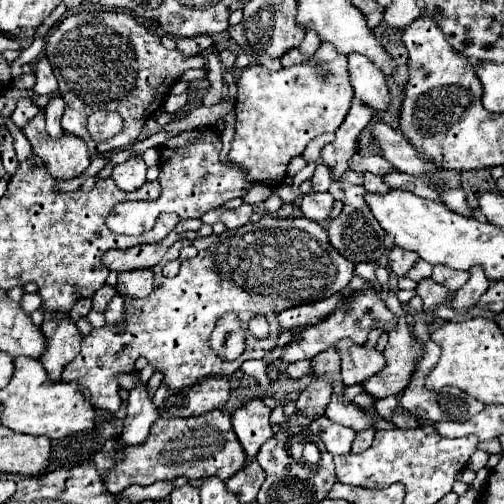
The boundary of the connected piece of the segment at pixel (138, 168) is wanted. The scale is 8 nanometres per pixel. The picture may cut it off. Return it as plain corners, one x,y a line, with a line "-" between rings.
135,156
129,158
125,164
115,166
111,178
123,192
133,192
145,184
145,172
147,172
145,162
139,156

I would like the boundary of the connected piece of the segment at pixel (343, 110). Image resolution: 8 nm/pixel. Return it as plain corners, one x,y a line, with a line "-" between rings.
321,44
321,46
319,46
319,50
315,52
315,56
311,56
309,60
305,60
305,62
303,62
303,64
299,64
299,66
281,68
279,72
271,72
271,70
263,68
261,64
243,68
243,72
241,72
241,76
239,76
239,82
237,82
237,104
235,104
235,138
233,138
233,144
231,144
229,162
237,164
241,170
245,170
245,174
247,174
247,180
249,180
249,182
263,182
263,184
267,182
267,186
277,188
277,186
279,186
279,184
285,180
285,176
287,176
287,166
289,166
291,158
301,156
309,140
313,140
315,136
325,134
325,132
335,132
335,130
341,126
343,118
347,116
347,112
349,112
349,108
351,108
351,96
353,96
353,94
351,94
351,82
349,82
349,74
347,74
347,56
339,54
339,52
337,52
337,50
335,50
331,44

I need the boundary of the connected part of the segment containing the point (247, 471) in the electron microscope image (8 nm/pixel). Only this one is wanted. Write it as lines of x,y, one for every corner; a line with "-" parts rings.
257,462
247,464
241,468
233,478
227,480
227,488
237,494
241,502
253,502
257,498
257,492
265,480
265,472

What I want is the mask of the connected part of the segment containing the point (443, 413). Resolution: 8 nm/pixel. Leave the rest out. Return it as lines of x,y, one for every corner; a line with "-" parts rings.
423,320
423,322
417,322
413,332
415,336
425,344
425,356
417,362
417,370
413,374
413,380
410,380
405,392
401,394
401,406
415,418
421,418
421,420
429,420
429,422
465,422
469,418
473,418
477,412
481,412
485,408
483,402
467,396
465,392
461,392
459,388
443,388
439,392
429,392
425,387
425,378
429,376
429,372
433,370
433,364
437,364
439,360
439,346
435,342
431,342
429,338
429,332
427,332
427,326
429,326
429,320

